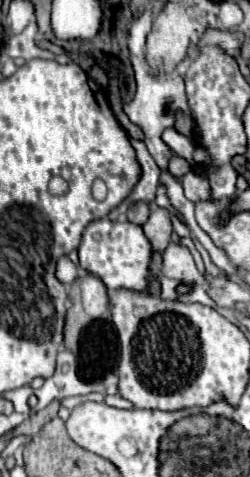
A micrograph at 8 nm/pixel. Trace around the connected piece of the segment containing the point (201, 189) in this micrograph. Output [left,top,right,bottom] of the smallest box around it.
[182,170,208,202]

